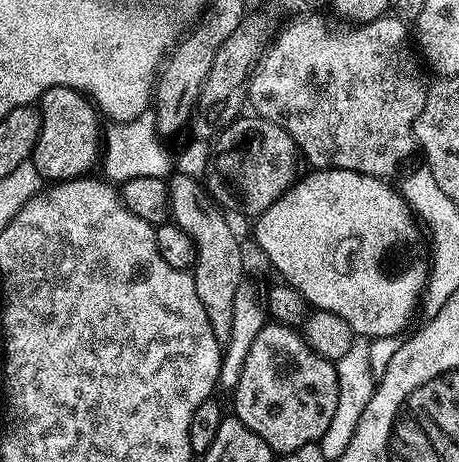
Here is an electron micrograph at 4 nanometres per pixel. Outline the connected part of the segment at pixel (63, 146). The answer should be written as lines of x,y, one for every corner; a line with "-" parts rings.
57,86
45,90
45,94
37,101
37,107
43,116
43,121
30,163
35,165
40,177
47,182
78,180
86,177
90,173
87,171
94,164
96,166
101,156
101,128
99,132
101,116
95,105
76,88

